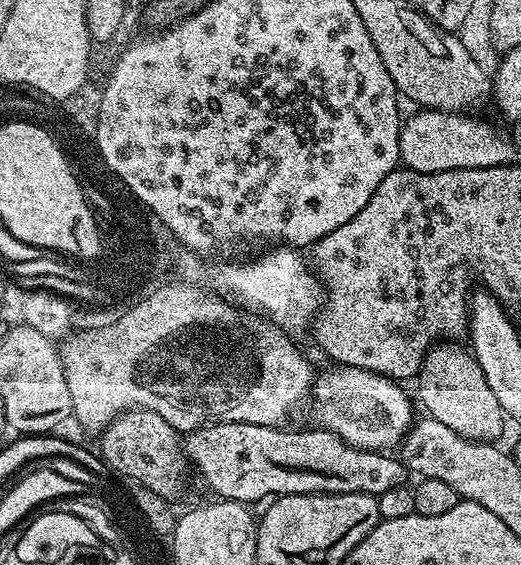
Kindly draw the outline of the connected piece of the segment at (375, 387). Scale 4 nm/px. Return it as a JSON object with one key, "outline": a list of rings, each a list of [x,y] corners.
{"outline":[[[341,367],[316,376],[317,403],[321,406],[320,426],[326,431],[364,451],[392,452],[400,448],[410,427],[415,422],[414,400],[404,391],[400,382],[386,375],[376,375],[358,367]]]}

